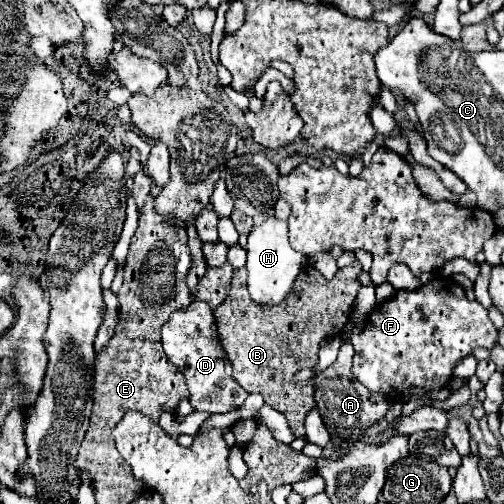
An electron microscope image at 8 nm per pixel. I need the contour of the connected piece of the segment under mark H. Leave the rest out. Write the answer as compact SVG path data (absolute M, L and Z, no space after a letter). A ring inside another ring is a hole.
M268 216L264 224L254 226L248 234L248 292L254 302L258 304L276 304L286 298L290 292L290 286L294 286L294 280L298 272L306 266L306 256L298 254L290 242L288 242L288 224L284 220L278 220L274 216Z

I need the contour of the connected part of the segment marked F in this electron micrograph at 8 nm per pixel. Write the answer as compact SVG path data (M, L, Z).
M434 278L428 284L420 286L414 292L400 290L390 300L382 302L372 310L366 318L366 326L362 334L350 334L350 344L354 346L354 366L352 372L358 382L362 382L368 390L388 394L392 398L400 398L402 390L410 386L422 386L424 390L440 390L452 376L454 364L468 356L474 348L492 348L496 344L498 330L488 318L488 310L466 298L462 286L458 286L452 278Z

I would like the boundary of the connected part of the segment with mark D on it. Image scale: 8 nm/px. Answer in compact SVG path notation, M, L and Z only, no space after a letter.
M194 300L186 310L178 310L170 316L170 320L162 326L162 346L170 362L186 376L186 384L190 390L188 402L194 410L202 410L208 414L226 414L238 410L248 392L234 382L228 366L226 352L220 344L220 336L216 330L216 318L208 302Z

